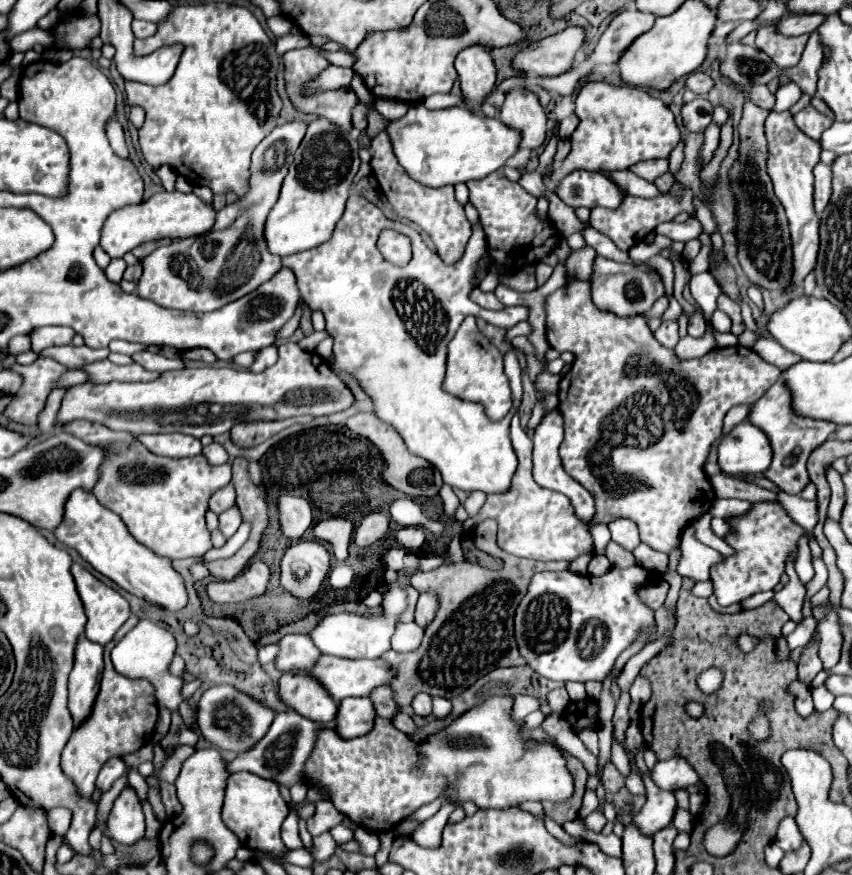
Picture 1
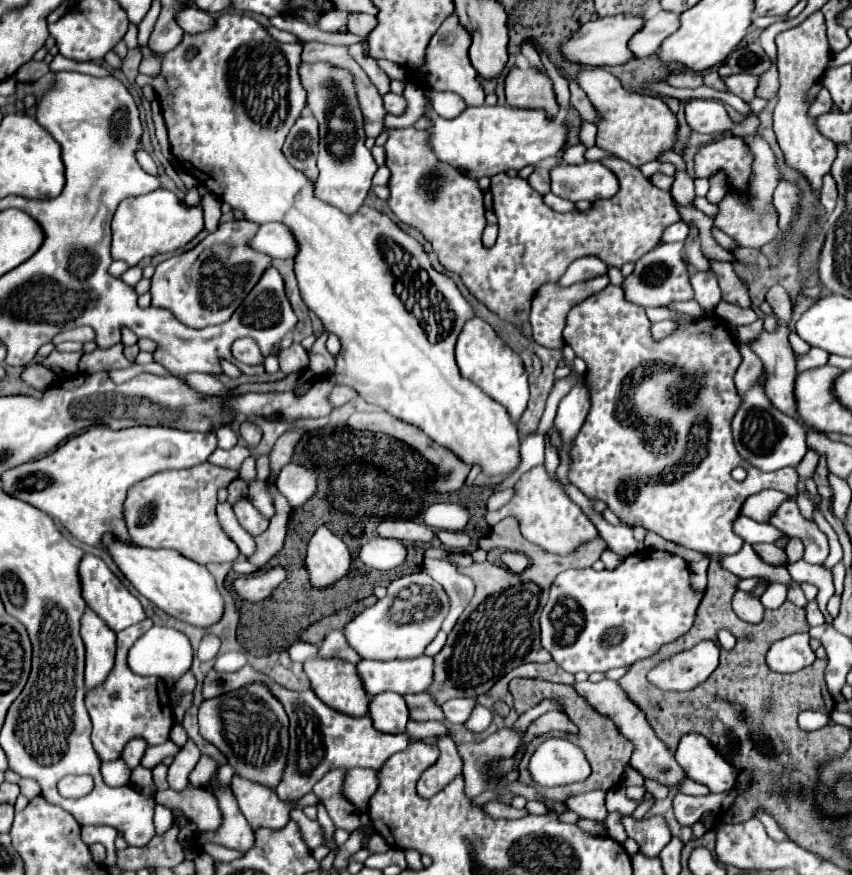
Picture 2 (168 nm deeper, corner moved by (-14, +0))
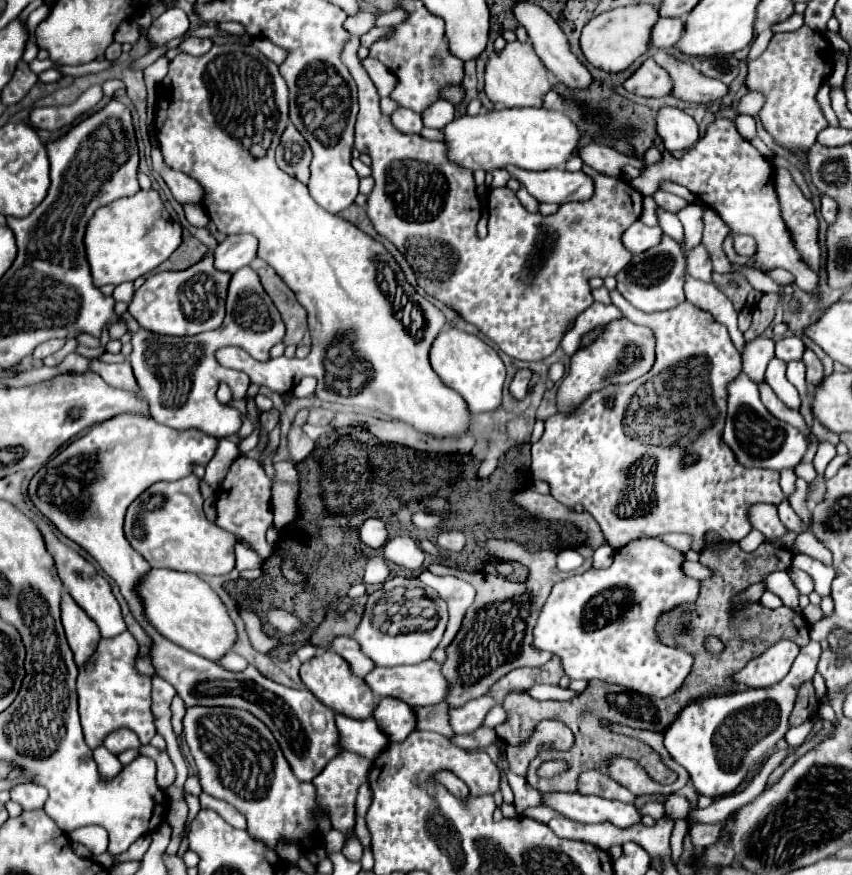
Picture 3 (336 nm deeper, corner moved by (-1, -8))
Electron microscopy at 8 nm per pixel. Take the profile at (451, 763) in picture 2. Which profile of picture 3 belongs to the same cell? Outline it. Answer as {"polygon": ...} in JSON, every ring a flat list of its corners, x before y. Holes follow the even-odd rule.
{"polygon":[[441,771,441,773,437,773,437,781,441,781,457,799,465,801,465,799,469,797,467,785,465,785,459,777,455,777,451,771]]}

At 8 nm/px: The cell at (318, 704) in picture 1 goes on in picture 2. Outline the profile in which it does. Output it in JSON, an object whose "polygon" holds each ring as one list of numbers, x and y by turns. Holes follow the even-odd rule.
{"polygon":[[310,659,304,663,304,673,310,679,318,699,344,715,362,717,368,713,370,699,354,673,354,665,338,659]]}

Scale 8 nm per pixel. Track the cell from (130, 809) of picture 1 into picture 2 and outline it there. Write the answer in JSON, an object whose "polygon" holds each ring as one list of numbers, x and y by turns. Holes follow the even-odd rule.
{"polygon":[[138,765,138,769,132,771,130,785,134,789,138,789,138,793,144,795,144,797,154,797,156,795,156,787,154,787,154,781,152,781,152,771,144,769,142,765]]}

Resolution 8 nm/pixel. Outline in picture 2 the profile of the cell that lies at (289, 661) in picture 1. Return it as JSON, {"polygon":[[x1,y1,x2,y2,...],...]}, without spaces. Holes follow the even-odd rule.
{"polygon":[[330,631,324,641,318,647,318,657,338,657,348,663,358,663,360,657,346,645,346,639,342,637,342,631]]}

